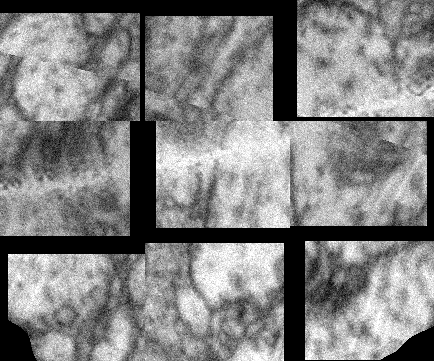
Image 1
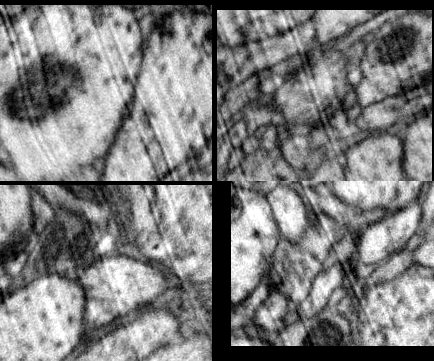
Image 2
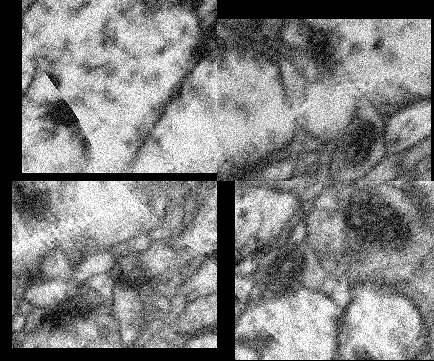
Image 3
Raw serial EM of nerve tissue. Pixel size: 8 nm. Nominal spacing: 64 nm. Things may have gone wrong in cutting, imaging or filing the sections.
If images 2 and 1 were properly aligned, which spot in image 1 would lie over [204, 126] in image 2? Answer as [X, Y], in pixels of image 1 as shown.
[228, 184]

